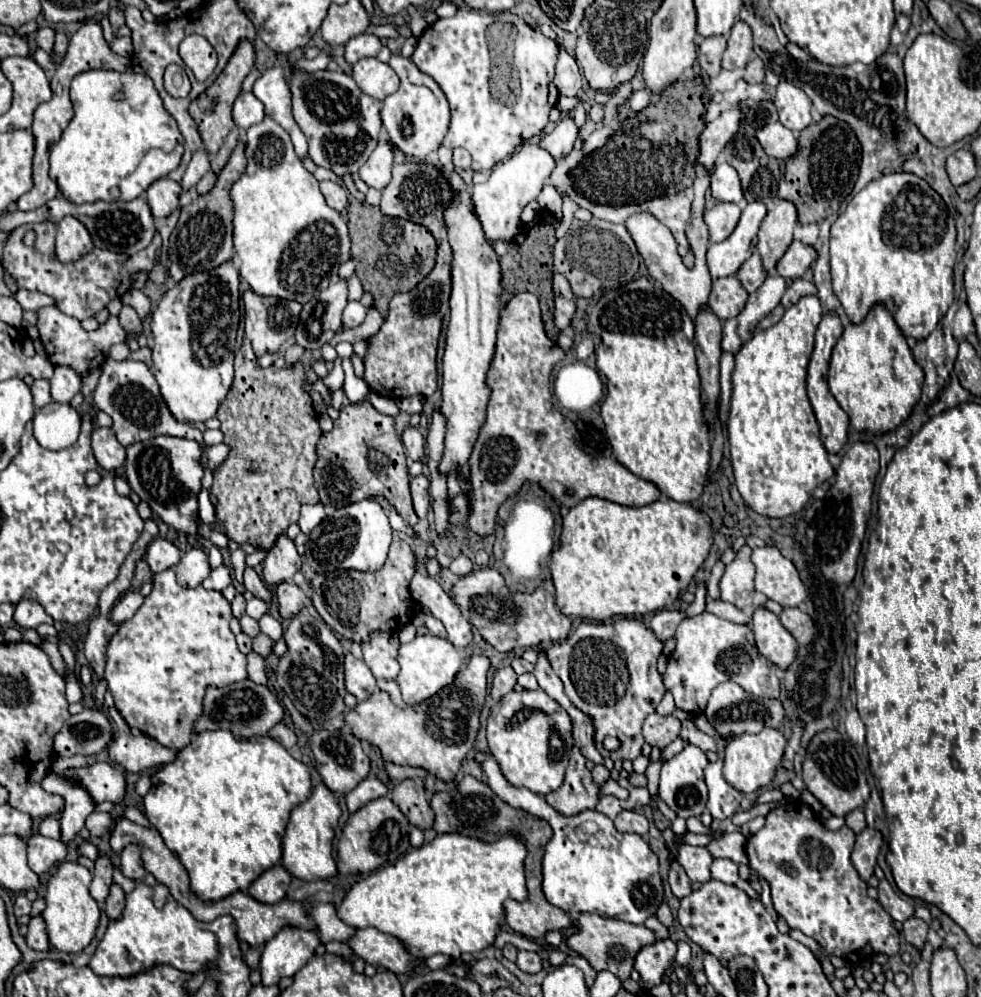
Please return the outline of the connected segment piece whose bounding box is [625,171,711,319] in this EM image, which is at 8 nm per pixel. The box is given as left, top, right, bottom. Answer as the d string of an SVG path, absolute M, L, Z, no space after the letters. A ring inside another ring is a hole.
M697 171L697 179L695 179L695 185L693 185L693 207L691 207L691 247L693 247L693 253L695 253L695 265L693 269L687 269L677 253L677 241L675 237L671 235L671 231L659 223L651 213L639 213L639 215L633 215L627 219L625 227L629 229L645 265L647 265L647 271L649 275L659 281L663 285L663 289L673 295L687 311L687 315L691 319L695 319L705 303L707 303L707 297L709 297L709 291L711 291L711 273L709 273L709 267L707 267L707 261L705 261L705 253L707 253L707 243L709 243L709 233L707 233L707 225L703 221L703 209L705 209L705 201L703 201L703 195L709 187L709 173L707 171Z

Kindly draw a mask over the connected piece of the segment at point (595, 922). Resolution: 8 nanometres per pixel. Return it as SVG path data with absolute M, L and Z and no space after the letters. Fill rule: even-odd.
M581 913L579 915L579 925L577 931L571 933L565 943L571 951L579 953L581 957L585 957L591 967L595 971L611 971L613 975L617 975L621 981L627 981L631 971L633 971L633 961L637 951L643 945L649 945L655 941L655 933L651 929L647 929L645 925L633 925L621 919L609 919L609 917L601 917L597 913Z

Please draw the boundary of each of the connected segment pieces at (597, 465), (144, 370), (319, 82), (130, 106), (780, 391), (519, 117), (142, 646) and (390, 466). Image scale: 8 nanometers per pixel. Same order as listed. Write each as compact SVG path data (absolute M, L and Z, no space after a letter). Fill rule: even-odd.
M531 293L515 295L501 313L501 323L499 323L499 331L497 331L497 347L495 347L495 355L493 355L493 361L491 361L491 367L487 373L487 387L491 389L491 397L487 403L485 423L479 429L479 437L477 437L477 441L473 445L473 453L469 457L471 479L467 481L469 489L465 489L469 495L469 503L471 503L469 529L481 537L487 537L495 531L495 519L497 519L499 505L507 497L513 497L521 489L523 481L527 481L527 479L543 485L543 489L547 489L559 501L561 507L573 507L587 497L601 497L601 499L607 499L607 501L613 501L619 505L627 505L627 507L643 507L661 497L661 491L657 485L633 475L619 461L593 459L575 445L573 437L575 437L577 429L569 419L565 419L553 407L553 397L551 397L551 389L549 389L551 369L563 357L565 357L565 351L545 335L537 297ZM539 431L543 431L543 439L537 439L535 433L539 433Z
M109 357L101 365L101 379L93 393L93 403L97 405L97 409L105 411L113 419L113 431L119 443L125 447L141 439L151 439L153 435L175 435L203 443L203 433L197 427L189 423L177 423L173 419L159 393L157 379L153 377L151 369L141 361L115 361Z
M295 69L289 75L293 117L309 143L309 157L315 165L331 169L335 175L357 173L377 147L381 129L381 103L359 91L351 75L343 71L307 73Z
M85 71L71 83L71 101L75 117L63 131L59 143L51 149L49 167L49 177L71 203L91 203L99 199L133 201L143 195L153 181L177 169L183 155L183 139L177 131L177 123L173 123L173 117L163 109L163 101L147 75L133 71Z
M807 295L799 303L789 307L777 325L769 327L767 331L755 333L735 355L735 369L731 377L733 395L727 421L731 465L745 503L765 517L783 519L801 511L811 499L813 489L835 475L827 459L827 449L819 439L819 425L805 391L807 365L813 351L813 335L817 323L821 321L821 315L823 307L817 295Z
M457 9L453 17L437 19L423 31L411 61L419 71L437 81L451 105L451 127L443 139L443 145L451 149L467 149L473 157L471 169L489 171L495 163L511 155L525 139L539 135L549 123L547 115L559 99L559 91L553 85L557 57L559 47L553 39L535 31L529 23L509 11L499 15L485 15L473 9Z
M173 569L157 573L153 583L155 587L145 597L139 611L121 623L119 631L109 641L105 679L115 699L115 707L129 727L137 727L141 733L153 737L161 745L179 751L181 747L187 747L193 737L197 719L203 713L205 689L209 685L225 687L229 683L243 681L247 677L247 657L239 651L235 635L229 627L231 605L219 591L207 591L201 585L195 589L181 587L175 581Z
M369 401L349 403L341 407L339 413L341 415L335 419L333 431L321 435L317 443L315 487L319 491L321 503L345 507L367 497L383 495L395 505L395 509L409 525L415 525L419 517L413 511L409 493L409 469L403 443L395 431L395 419L379 413Z

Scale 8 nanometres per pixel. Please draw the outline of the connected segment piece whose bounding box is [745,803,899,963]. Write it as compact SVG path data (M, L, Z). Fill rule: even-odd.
M787 803L773 809L763 829L747 839L749 867L759 873L771 887L773 909L787 921L791 929L803 931L815 939L825 953L857 963L877 953L899 953L899 931L879 901L867 895L863 881L851 861L855 833L845 825L839 831L823 827L809 805ZM779 861L787 861L797 869L797 877L779 869Z

